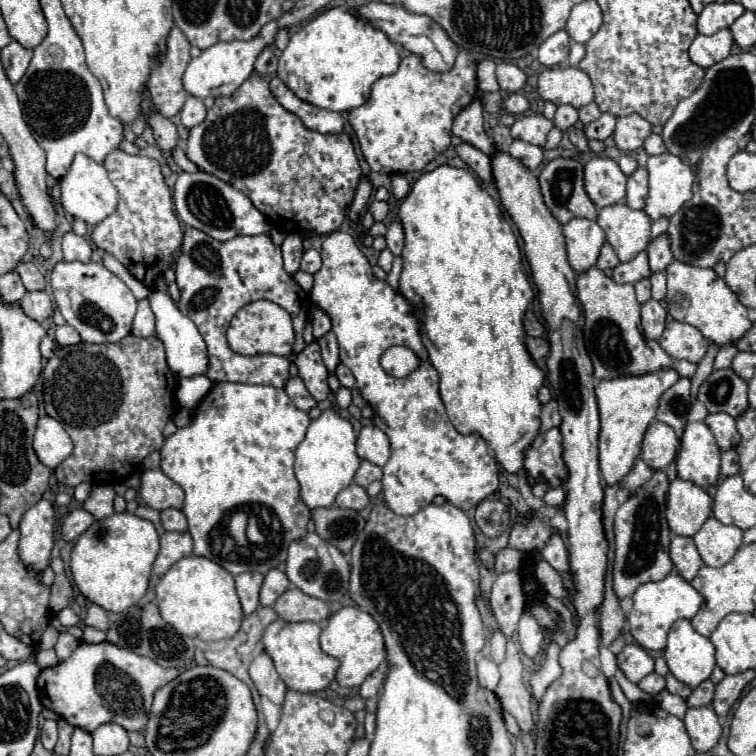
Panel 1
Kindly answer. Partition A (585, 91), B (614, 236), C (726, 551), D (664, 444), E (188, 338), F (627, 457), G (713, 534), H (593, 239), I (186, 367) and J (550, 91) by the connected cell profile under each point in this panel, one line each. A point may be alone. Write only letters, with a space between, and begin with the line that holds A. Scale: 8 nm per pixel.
A J
B
C G
D
E I
F
H

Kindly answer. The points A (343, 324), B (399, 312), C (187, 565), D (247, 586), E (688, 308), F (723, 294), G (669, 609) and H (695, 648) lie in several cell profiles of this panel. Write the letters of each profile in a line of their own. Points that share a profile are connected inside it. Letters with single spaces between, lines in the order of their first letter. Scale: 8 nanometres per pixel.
A B
C
D
E F
G
H

